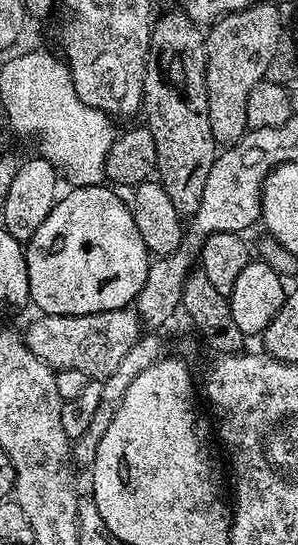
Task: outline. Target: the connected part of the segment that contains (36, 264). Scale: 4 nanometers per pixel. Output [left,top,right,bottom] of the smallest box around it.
[24,220,151,314]

